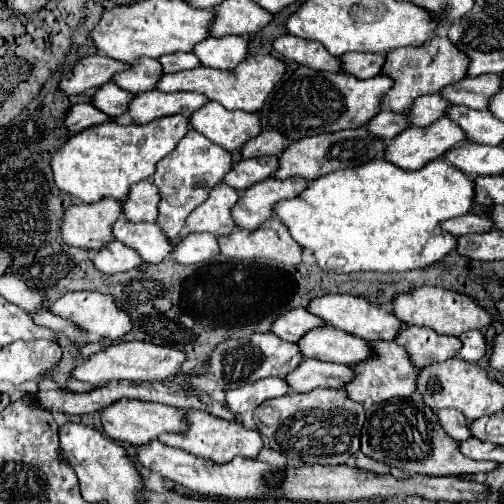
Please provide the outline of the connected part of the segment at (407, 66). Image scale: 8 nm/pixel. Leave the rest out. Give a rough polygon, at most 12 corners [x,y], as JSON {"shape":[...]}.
{"shape":[[447,36],[387,54],[383,108],[405,112],[467,76]]}

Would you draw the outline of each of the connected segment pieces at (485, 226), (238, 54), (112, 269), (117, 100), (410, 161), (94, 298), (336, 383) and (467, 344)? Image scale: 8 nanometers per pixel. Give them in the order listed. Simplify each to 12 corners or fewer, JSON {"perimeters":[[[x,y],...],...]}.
{"perimeters":[[[465,214],[445,222],[453,236],[469,232],[491,232],[489,216]],[[245,36],[205,38],[193,50],[203,66],[235,68],[249,56]],[[113,240],[93,262],[105,274],[141,268],[133,248]],[[117,84],[101,86],[93,104],[117,118],[135,94]],[[453,120],[395,136],[385,160],[419,170],[465,140]],[[69,292],[51,312],[109,340],[133,328],[99,292]],[[303,360],[287,380],[295,392],[343,388],[345,364]],[[481,330],[463,332],[459,358],[479,362],[487,342]]]}

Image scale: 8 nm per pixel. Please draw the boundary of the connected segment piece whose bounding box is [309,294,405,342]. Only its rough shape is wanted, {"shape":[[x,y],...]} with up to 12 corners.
{"shape":[[353,294],[313,300],[309,312],[369,342],[395,340],[397,316]]}

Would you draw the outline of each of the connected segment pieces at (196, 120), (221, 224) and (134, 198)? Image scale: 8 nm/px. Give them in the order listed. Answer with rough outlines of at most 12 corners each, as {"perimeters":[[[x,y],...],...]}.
{"perimeters":[[[217,102],[191,126],[229,152],[261,132],[261,118]],[[219,184],[189,214],[191,232],[227,236],[239,226],[231,208],[239,194]],[[137,182],[123,202],[125,218],[157,222],[159,188]]]}

